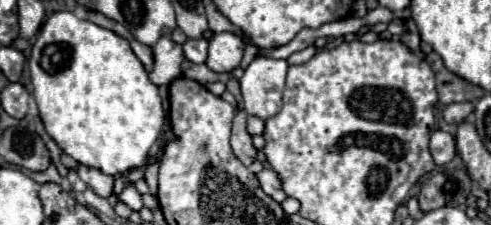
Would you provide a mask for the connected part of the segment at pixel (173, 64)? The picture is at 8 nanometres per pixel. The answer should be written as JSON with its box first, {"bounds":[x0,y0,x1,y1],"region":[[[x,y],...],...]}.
{"bounds":[150,36,184,86],"region":[[[162,36],[152,50],[154,50],[154,70],[150,72],[150,80],[160,86],[180,78],[182,74],[180,64],[184,60],[182,46],[176,44],[170,36]]]}

